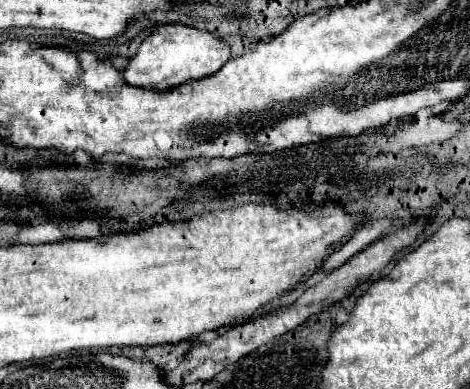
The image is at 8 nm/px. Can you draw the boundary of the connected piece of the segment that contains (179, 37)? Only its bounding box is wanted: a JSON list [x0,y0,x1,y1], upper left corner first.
[123,24,229,90]

